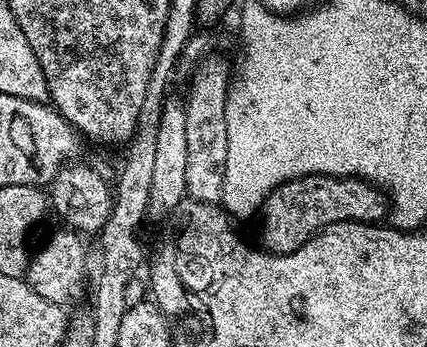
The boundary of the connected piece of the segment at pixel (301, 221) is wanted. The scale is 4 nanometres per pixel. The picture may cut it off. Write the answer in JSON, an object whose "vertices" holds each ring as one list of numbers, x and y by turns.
{"vertices":[[309,174,303,178,294,178,291,182,285,182,275,188,262,205,261,218,263,242,261,245,272,254,290,254,303,246,319,230,325,230,335,222,381,223,384,218,384,194,377,186,371,186,362,178,334,178,330,174]]}

